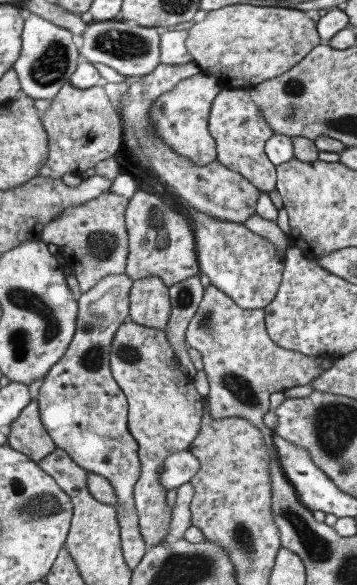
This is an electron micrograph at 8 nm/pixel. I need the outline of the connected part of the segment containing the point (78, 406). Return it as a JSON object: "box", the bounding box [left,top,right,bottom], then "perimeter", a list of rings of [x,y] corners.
{"box":[37,272,147,569],"perimeter":[[[123,272],[109,274],[91,289],[76,295],[76,329],[63,356],[42,378],[37,398],[41,424],[56,448],[64,450],[77,466],[107,479],[117,495],[113,505],[120,533],[120,548],[125,568],[133,569],[141,561],[147,545],[137,528],[133,506],[133,486],[140,475],[138,444],[127,428],[126,396],[113,380],[109,351],[113,335],[129,318],[128,292],[132,281]]]}

